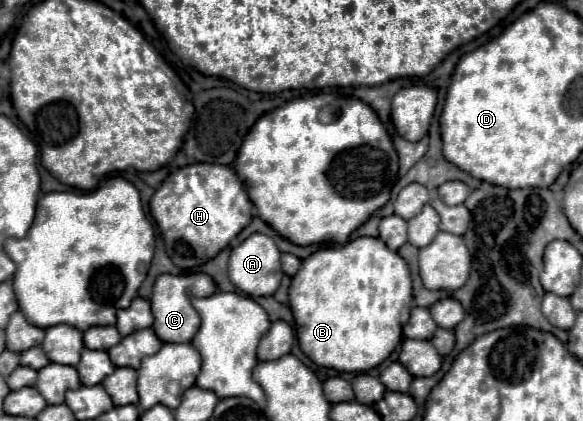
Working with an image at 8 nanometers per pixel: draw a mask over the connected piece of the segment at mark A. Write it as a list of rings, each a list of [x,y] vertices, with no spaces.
[[[252,234],[242,244],[232,248],[230,262],[228,262],[228,276],[242,292],[246,292],[254,298],[274,294],[284,276],[282,268],[280,268],[280,250],[274,244],[274,240],[266,234]]]

